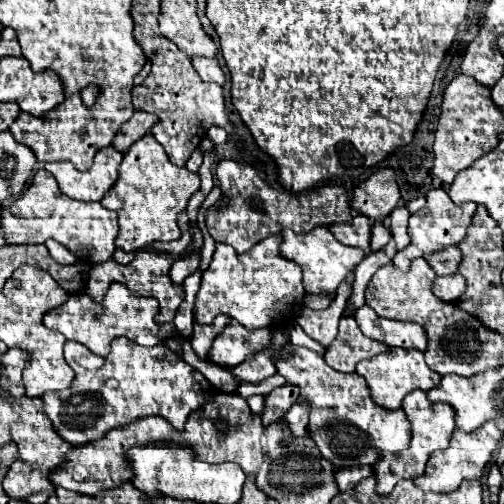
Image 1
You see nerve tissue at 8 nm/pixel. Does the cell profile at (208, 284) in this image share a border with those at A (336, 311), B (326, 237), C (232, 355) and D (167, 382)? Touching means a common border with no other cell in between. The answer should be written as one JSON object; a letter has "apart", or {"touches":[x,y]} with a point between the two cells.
{"A":{"touches":[298,313]},"B":{"touches":[294,262]},"C":{"touches":[249,328]},"D":"apart"}

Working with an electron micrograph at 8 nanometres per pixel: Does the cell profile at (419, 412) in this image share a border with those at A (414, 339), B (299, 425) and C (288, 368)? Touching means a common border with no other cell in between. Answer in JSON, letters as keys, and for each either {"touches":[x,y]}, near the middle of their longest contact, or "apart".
{"A":"apart","B":"apart","C":{"touches":[409,442]}}

